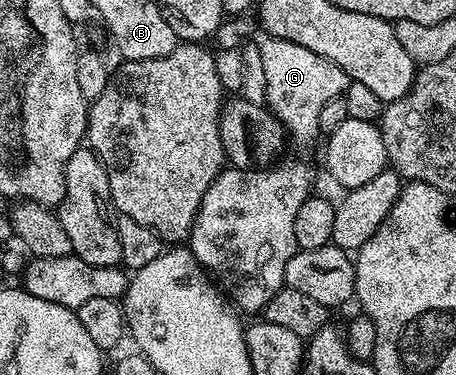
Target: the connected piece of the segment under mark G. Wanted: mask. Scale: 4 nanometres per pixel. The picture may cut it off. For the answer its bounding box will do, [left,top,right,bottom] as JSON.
[259,37,350,145]

